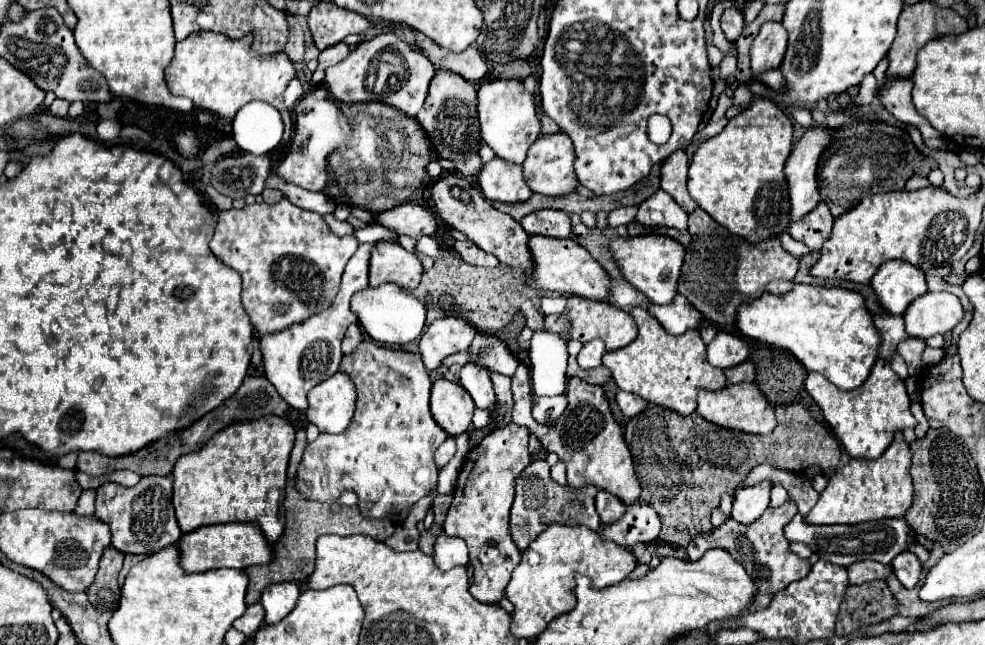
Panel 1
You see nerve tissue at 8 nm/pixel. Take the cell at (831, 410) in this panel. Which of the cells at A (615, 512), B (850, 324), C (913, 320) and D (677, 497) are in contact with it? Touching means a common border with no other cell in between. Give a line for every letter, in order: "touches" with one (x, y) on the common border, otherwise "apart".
A: apart
B: touches (838, 386)
C: apart
D: touches (834, 435)

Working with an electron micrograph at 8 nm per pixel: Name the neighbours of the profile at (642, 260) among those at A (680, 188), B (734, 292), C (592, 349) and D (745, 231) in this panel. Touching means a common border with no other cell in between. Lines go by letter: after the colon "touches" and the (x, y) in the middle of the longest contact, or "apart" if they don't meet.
A: apart
B: touches (682, 269)
C: apart
D: apart

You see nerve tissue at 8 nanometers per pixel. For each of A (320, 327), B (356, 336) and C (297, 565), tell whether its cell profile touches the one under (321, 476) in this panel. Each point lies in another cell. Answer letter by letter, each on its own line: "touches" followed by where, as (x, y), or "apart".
A: touches (341, 362)
B: touches (356, 348)
C: touches (298, 490)

